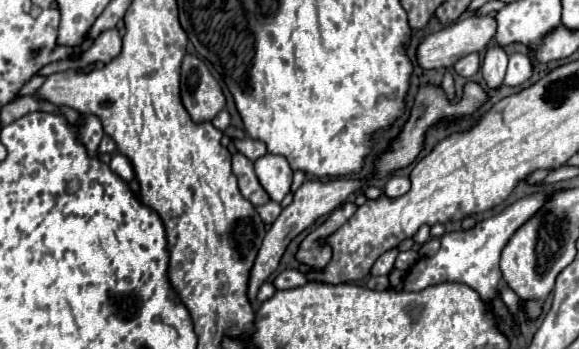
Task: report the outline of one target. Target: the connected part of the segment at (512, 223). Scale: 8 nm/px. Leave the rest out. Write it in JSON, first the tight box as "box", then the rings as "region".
{"box":[403,193,551,303],"region":[[[533,193],[529,197],[523,197],[509,205],[503,213],[489,217],[485,221],[479,221],[473,229],[467,231],[451,231],[441,237],[441,249],[433,257],[419,259],[403,277],[403,289],[405,291],[423,291],[427,285],[437,283],[465,283],[471,289],[475,289],[483,301],[491,303],[495,297],[499,297],[499,283],[501,283],[501,269],[499,269],[499,255],[501,249],[507,245],[507,241],[513,237],[513,233],[527,223],[541,207],[547,203],[551,193]]]}

